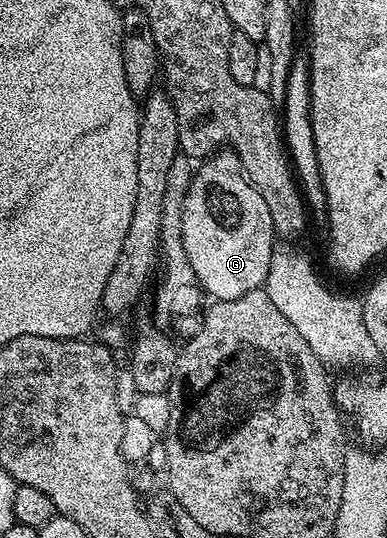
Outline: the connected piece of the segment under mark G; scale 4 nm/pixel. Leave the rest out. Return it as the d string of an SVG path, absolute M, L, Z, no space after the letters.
M219 150L199 167L202 168L195 173L194 180L186 191L186 200L182 203L182 216L180 216L188 261L191 262L197 282L211 295L209 297L211 300L244 297L244 293L259 290L268 277L268 269L272 265L272 257L276 250L272 213L264 197L240 170L238 156L233 151Z

